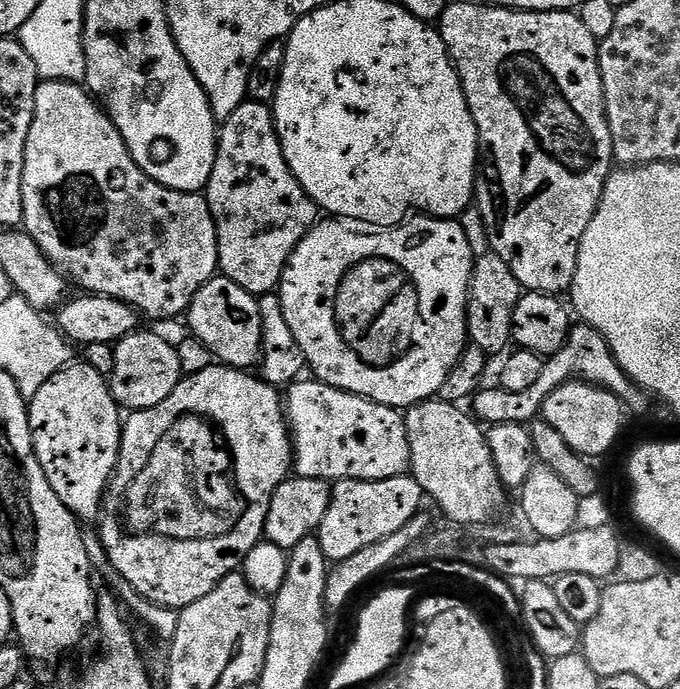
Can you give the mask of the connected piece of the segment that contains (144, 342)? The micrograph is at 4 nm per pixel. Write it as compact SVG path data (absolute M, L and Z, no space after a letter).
M137 330L123 336L114 345L114 364L110 373L112 396L124 410L153 408L158 402L166 402L170 394L180 385L180 356L172 349L168 340L156 332Z

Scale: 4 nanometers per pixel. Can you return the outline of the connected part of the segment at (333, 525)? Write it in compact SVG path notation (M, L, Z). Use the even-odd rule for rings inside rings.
M410 474L386 478L385 480L338 480L331 485L332 497L326 510L326 518L322 518L318 529L318 539L322 546L322 554L329 562L339 562L358 554L358 550L366 550L366 546L374 546L374 542L382 542L382 538L390 538L390 534L401 534L404 527L420 512L420 503L426 497L422 486Z

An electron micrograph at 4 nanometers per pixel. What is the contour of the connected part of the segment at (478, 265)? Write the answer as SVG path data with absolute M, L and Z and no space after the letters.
M495 254L475 257L472 266L472 284L468 287L468 338L485 354L500 352L512 340L512 318L518 306L522 289L518 278Z

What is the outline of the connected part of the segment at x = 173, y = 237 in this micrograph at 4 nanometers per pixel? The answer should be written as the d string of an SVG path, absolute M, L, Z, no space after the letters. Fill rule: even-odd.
M76 82L37 83L34 118L24 151L22 210L23 231L40 244L45 258L71 283L73 280L85 293L121 300L152 320L183 317L194 294L220 267L216 223L207 199L199 192L179 192L151 180L134 162L107 112Z

